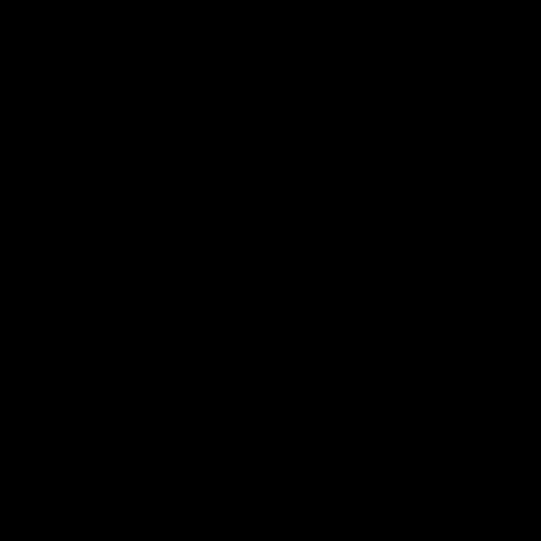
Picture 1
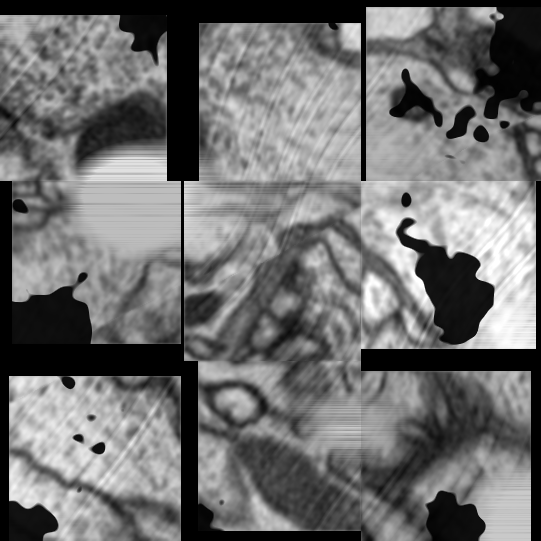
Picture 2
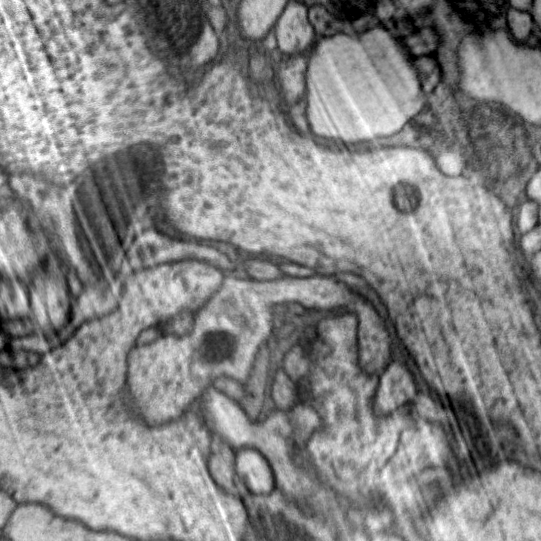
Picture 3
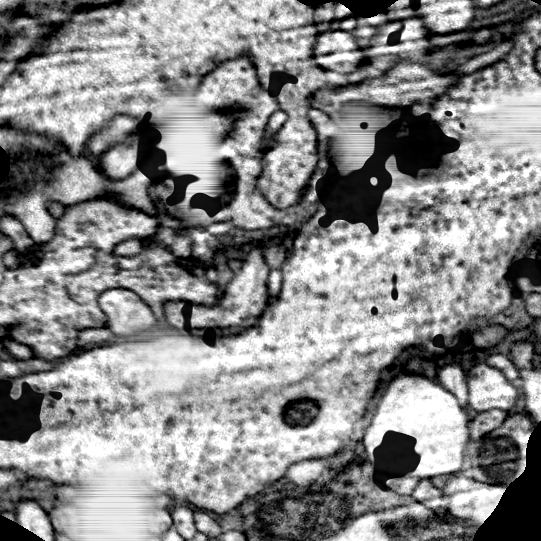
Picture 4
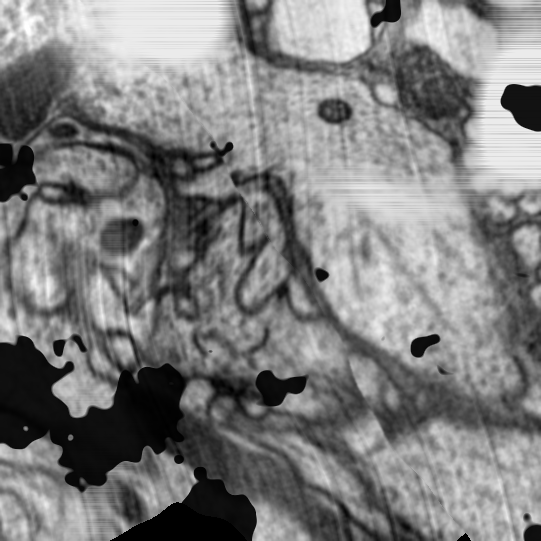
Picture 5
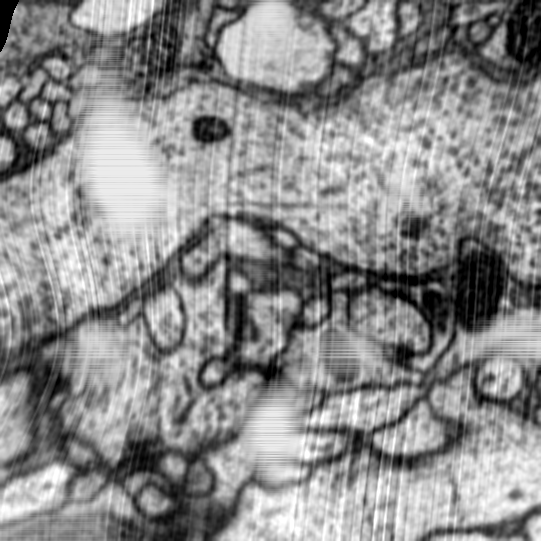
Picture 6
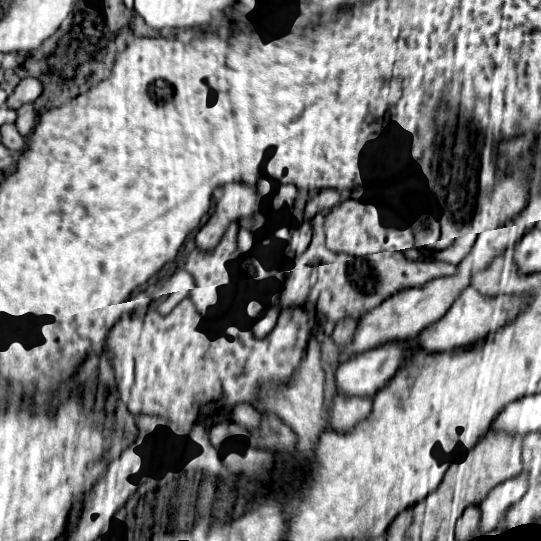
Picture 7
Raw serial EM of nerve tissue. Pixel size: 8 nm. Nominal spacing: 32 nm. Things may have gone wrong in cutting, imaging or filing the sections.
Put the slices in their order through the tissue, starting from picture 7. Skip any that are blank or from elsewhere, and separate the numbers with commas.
7, 6, 4, 5, 2, 3

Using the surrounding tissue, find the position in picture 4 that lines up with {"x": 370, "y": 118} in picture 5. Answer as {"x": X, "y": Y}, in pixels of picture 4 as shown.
{"x": 275, "y": 446}

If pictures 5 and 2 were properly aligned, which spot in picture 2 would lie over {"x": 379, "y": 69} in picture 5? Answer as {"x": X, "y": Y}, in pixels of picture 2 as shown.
{"x": 447, "y": 49}

